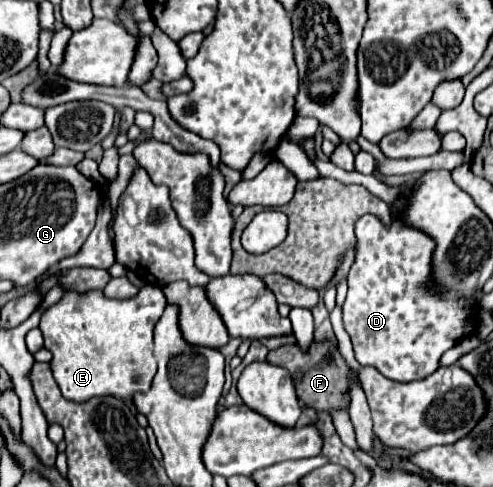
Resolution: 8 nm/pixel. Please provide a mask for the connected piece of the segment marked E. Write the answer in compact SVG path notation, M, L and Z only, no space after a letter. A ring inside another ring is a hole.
M145 285L131 299L107 299L101 291L89 291L85 295L65 293L59 303L51 305L41 317L41 333L45 347L53 353L51 371L65 399L85 403L93 397L117 397L121 401L133 401L135 393L143 393L151 387L157 371L153 359L153 327L165 311L165 295L157 285Z

